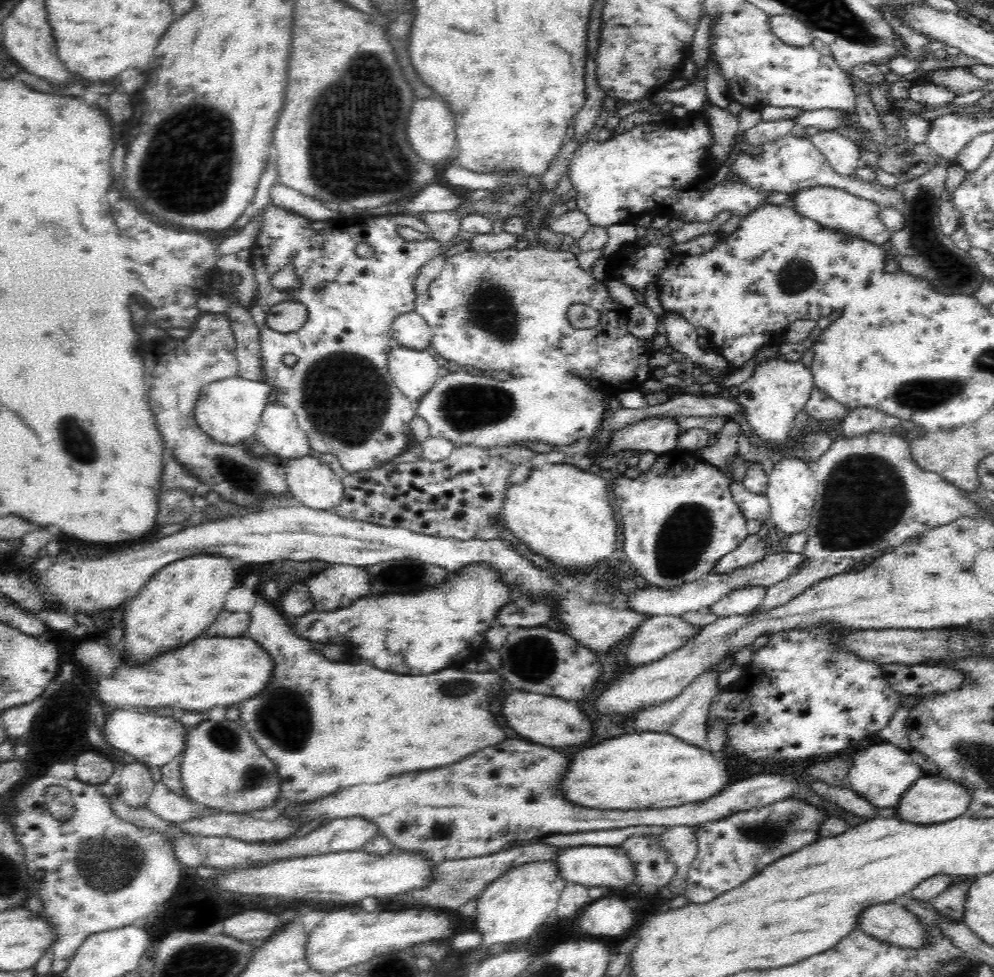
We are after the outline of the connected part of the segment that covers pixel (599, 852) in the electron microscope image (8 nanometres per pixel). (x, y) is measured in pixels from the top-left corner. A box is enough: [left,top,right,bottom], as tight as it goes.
[554,846,635,889]

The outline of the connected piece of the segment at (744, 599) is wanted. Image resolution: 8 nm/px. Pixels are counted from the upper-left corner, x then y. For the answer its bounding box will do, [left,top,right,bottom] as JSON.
[708,586,767,617]

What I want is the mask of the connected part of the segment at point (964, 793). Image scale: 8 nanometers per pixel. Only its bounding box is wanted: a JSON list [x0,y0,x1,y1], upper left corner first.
[895,773,972,824]

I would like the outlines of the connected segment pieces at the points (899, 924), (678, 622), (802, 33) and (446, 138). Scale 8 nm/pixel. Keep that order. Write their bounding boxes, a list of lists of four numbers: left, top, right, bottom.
[[857,900,928,948],[625,615,700,669],[770,15,815,48],[408,98,456,163]]

